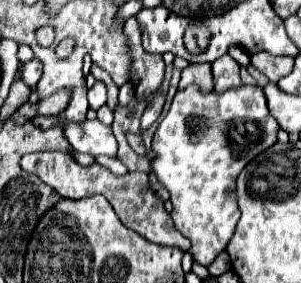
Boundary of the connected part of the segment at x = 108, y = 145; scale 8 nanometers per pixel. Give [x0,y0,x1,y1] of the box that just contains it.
[31,117,117,155]

